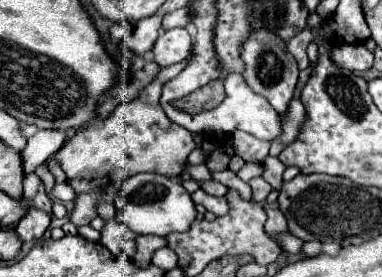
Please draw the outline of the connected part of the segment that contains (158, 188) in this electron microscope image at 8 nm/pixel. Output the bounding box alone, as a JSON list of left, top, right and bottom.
[115,172,197,236]

